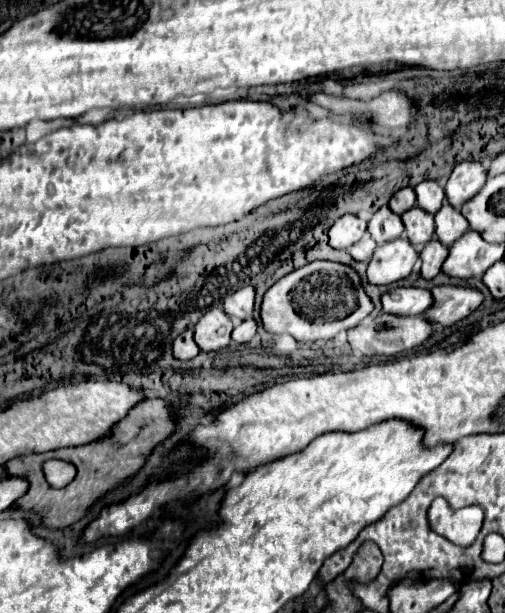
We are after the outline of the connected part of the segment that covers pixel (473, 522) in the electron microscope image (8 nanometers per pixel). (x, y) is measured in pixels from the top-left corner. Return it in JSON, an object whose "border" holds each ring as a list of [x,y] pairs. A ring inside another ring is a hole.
{"border":[[[436,498],[428,510],[428,516],[430,516],[430,524],[434,532],[446,536],[454,544],[468,546],[474,542],[476,534],[482,528],[484,510],[472,504],[468,510],[464,508],[464,510],[452,512],[446,500]]]}

